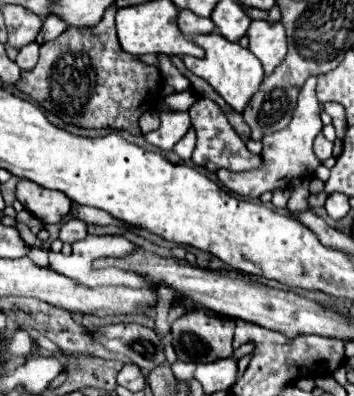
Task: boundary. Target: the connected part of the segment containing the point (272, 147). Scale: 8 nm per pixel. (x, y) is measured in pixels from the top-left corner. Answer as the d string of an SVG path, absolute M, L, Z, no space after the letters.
M307 78L307 82L303 84L301 92L299 92L299 102L297 102L297 110L293 114L291 124L285 130L279 130L271 136L265 136L263 142L263 160L265 160L265 168L259 170L249 170L249 172L229 172L225 168L221 168L217 172L217 178L221 184L225 184L231 192L239 194L239 196L247 196L247 198L259 198L263 192L273 192L279 190L279 184L289 184L295 178L303 178L303 176L313 176L315 170L321 166L321 162L317 160L315 152L313 152L313 140L315 136L321 132L323 124L319 118L319 104L317 104L317 96L315 96L315 78Z

